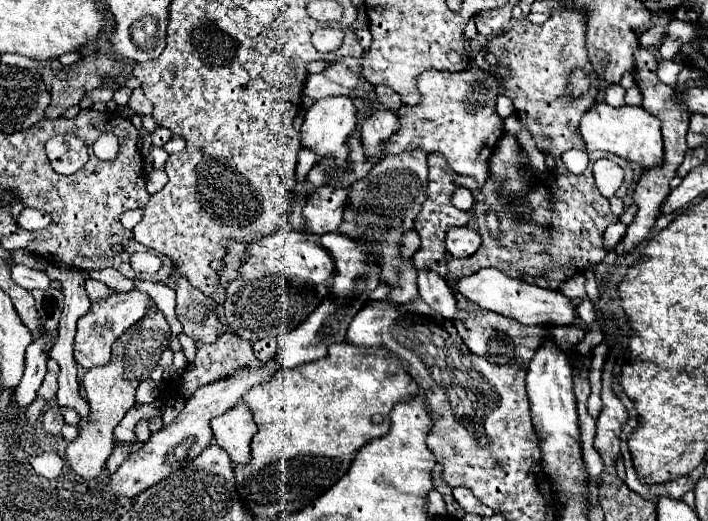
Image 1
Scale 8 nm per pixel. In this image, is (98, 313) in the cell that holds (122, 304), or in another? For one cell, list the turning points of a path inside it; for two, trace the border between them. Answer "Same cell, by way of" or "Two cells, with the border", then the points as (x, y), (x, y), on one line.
Same cell, by way of (119, 308)

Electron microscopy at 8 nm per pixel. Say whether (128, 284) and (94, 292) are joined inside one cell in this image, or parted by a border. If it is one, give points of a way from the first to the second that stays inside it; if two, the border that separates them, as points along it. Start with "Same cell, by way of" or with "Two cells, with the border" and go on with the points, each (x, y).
Two cells, with the border (86, 280), (92, 278), (98, 280), (98, 282), (103, 282), (103, 284), (106, 284), (107, 286), (109, 286), (109, 288), (118, 290), (118, 293)

